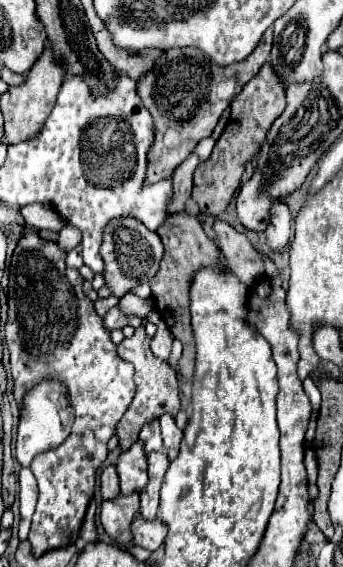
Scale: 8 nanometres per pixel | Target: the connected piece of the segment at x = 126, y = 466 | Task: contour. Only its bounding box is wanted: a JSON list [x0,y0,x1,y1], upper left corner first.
[117,440,147,494]

